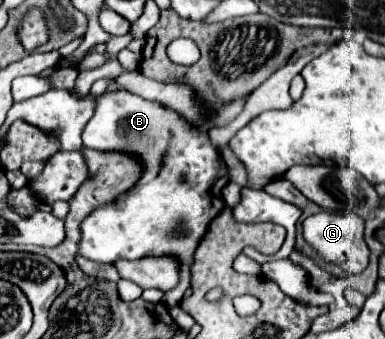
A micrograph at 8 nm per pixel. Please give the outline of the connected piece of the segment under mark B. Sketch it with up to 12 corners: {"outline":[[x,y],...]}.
{"outline":[[128,91],[98,97],[86,149],[142,177],[84,219],[100,263],[176,253],[178,289],[230,175],[208,131]]}

